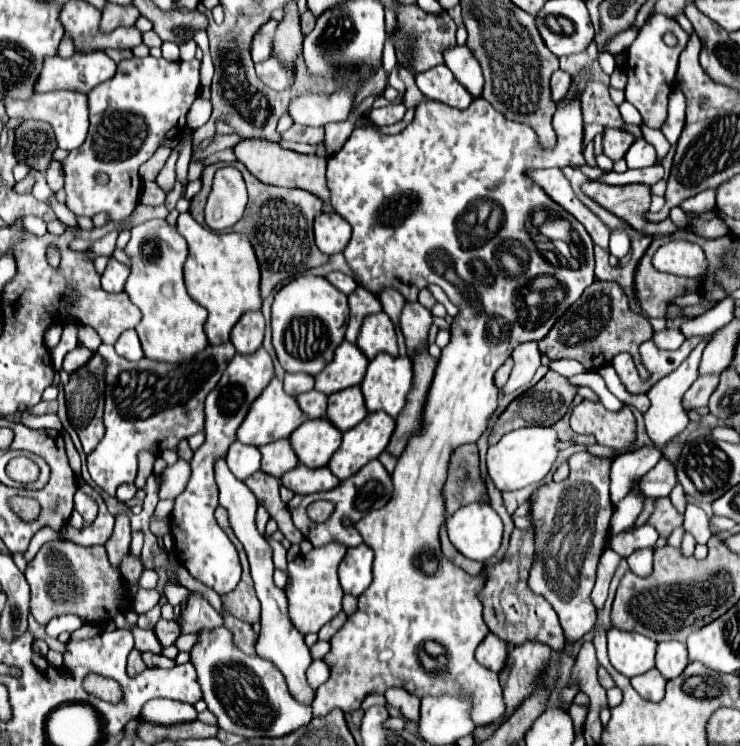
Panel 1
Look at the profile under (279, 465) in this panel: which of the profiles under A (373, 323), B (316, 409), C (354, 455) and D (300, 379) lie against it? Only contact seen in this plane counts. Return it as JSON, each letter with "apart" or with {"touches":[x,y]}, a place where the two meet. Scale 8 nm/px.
{"A":"apart","B":"apart","C":"apart","D":"apart"}

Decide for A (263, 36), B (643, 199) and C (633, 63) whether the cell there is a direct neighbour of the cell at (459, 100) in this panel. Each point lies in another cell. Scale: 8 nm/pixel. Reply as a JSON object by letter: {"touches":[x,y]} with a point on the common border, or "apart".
{"A":"apart","B":"apart","C":"apart"}

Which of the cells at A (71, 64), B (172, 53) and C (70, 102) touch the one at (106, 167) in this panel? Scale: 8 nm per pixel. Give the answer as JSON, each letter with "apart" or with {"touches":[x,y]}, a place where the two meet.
{"A":{"touches":[105,80]},"B":{"touches":[170,61]},"C":{"touches":[88,125]}}

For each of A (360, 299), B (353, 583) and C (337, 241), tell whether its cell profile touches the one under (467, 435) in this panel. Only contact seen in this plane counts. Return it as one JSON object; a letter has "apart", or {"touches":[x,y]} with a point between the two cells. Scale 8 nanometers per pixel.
{"A":{"touches":[368,289]},"B":{"touches":[372,566]},"C":{"touches":[349,225]}}

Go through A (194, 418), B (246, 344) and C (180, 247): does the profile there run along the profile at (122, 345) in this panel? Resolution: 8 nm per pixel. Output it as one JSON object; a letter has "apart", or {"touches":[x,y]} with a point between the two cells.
{"A":{"touches":[125,357]},"B":"apart","C":{"touches":[140,342]}}

